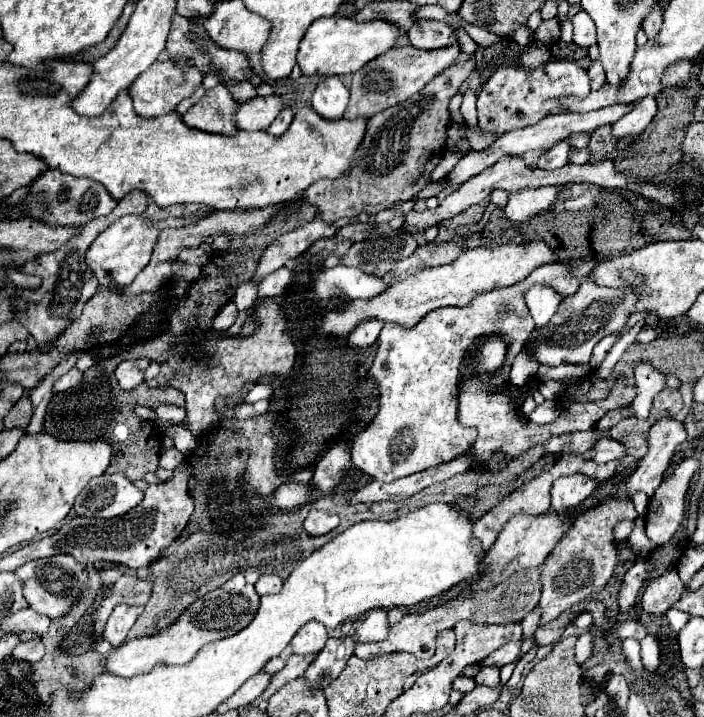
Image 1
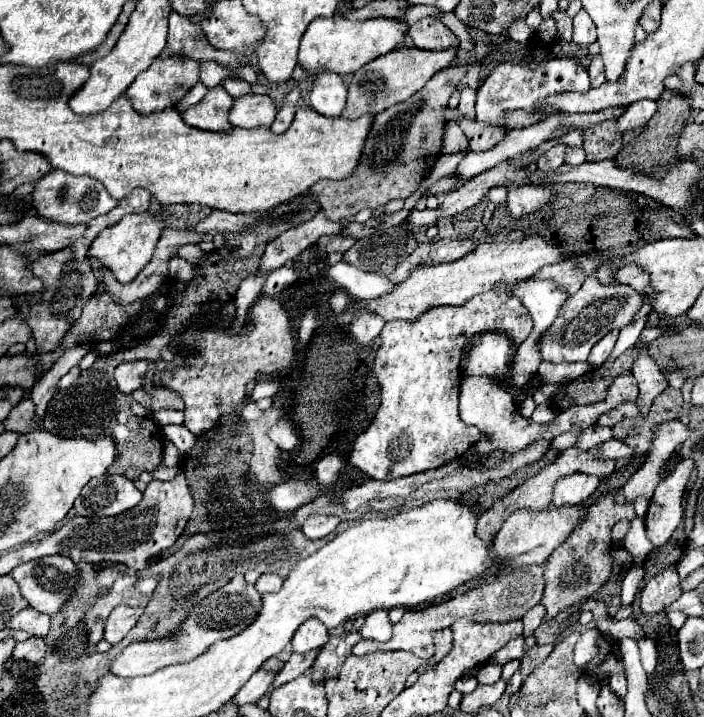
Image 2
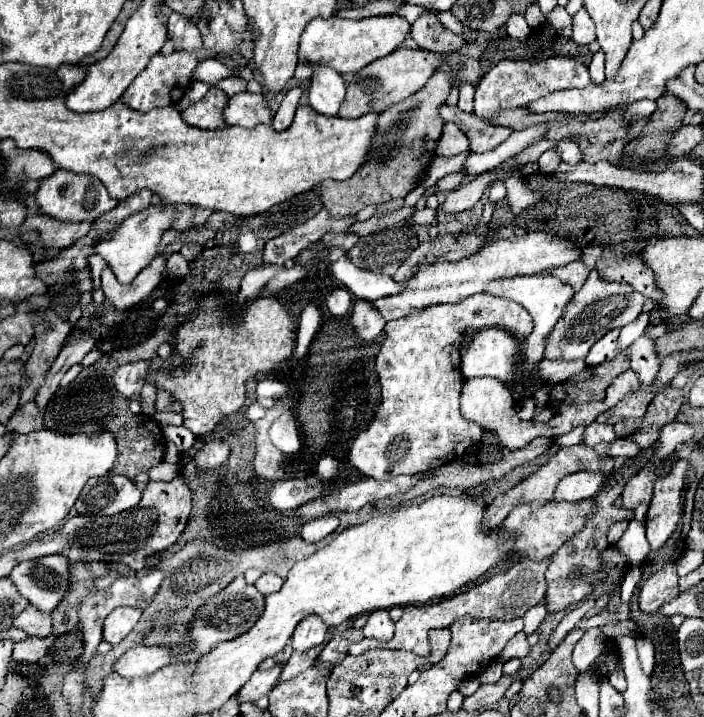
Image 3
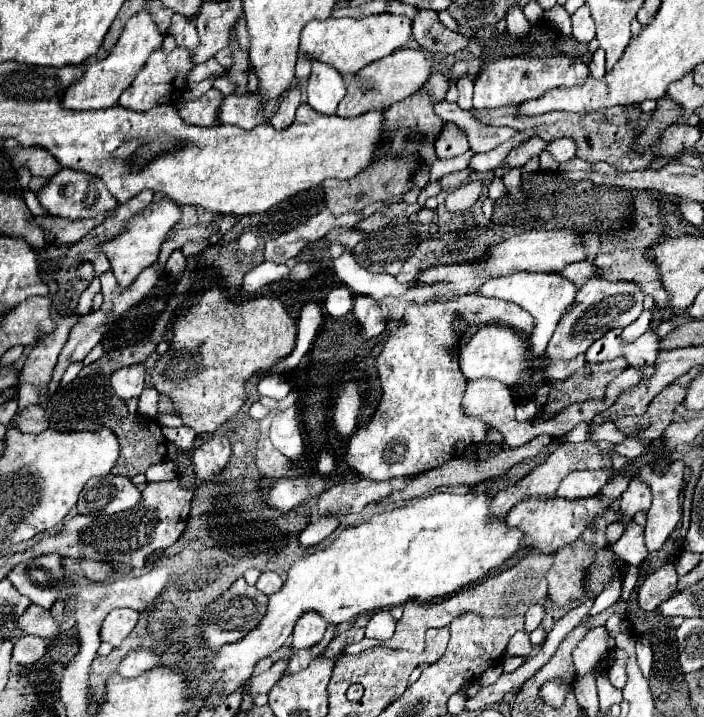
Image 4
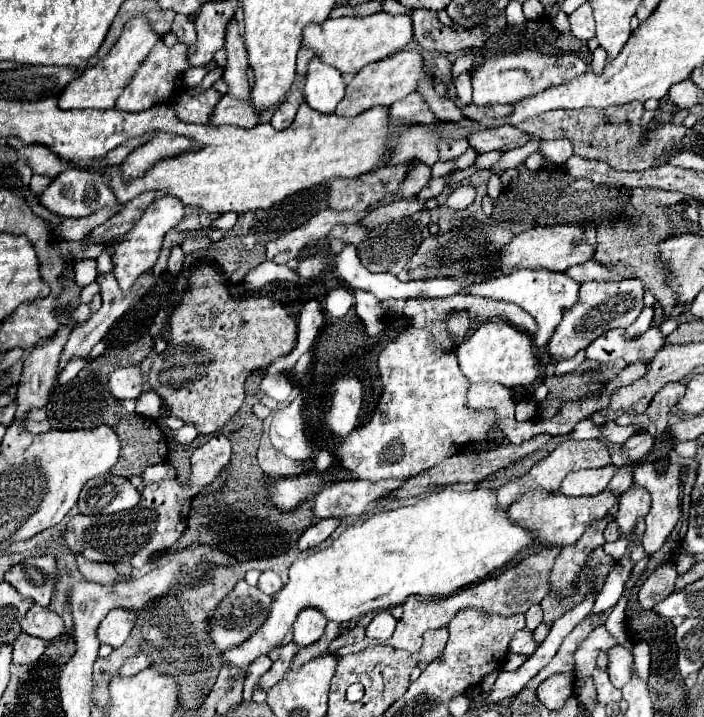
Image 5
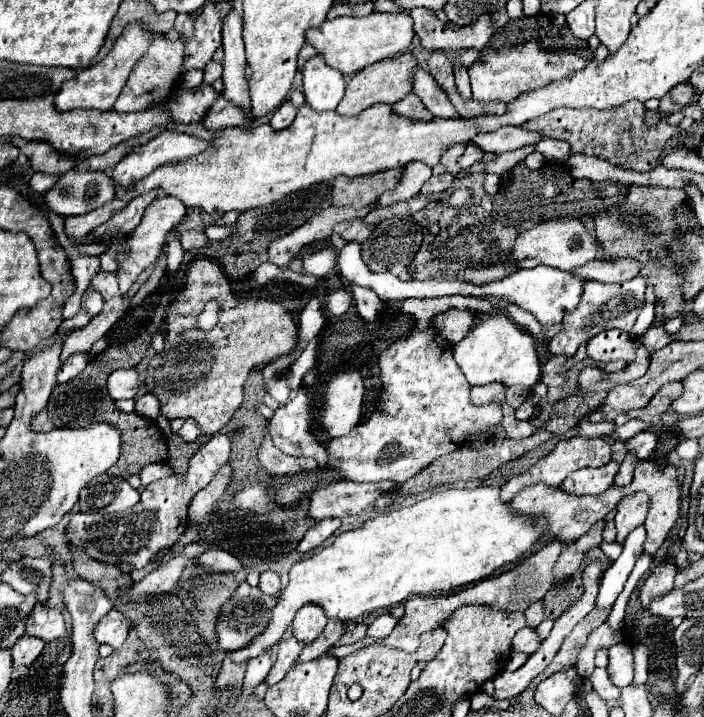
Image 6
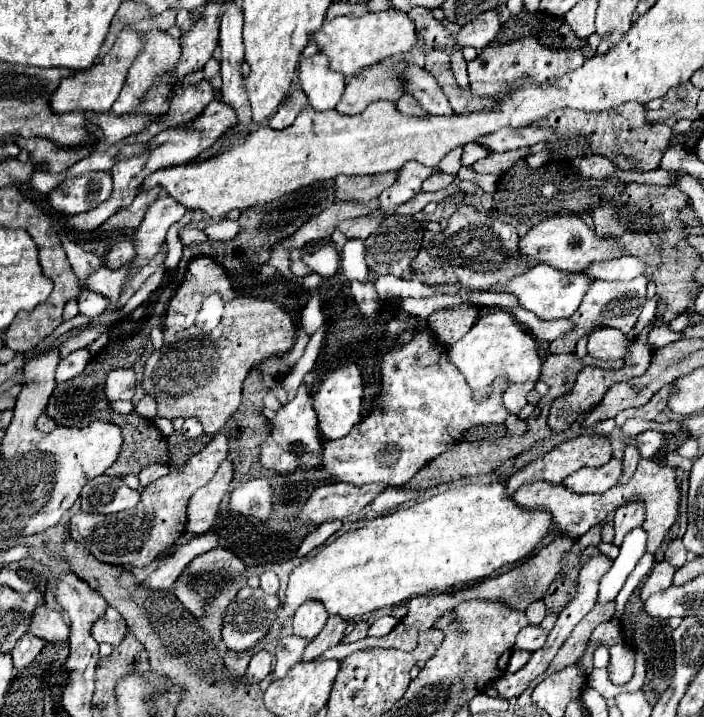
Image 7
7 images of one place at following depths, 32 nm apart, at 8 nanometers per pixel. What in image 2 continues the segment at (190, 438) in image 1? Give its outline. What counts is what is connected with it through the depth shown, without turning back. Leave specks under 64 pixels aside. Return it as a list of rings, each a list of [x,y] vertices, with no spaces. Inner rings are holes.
[[[164,426],[162,432],[166,440],[170,440],[182,454],[188,452],[196,442],[196,436],[186,426]]]

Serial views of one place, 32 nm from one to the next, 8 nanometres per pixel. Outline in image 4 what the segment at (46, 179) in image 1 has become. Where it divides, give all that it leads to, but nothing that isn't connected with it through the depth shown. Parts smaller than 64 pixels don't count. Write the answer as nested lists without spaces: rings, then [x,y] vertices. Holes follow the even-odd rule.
[[[64,168],[54,178],[50,178],[44,184],[44,188],[38,192],[38,200],[52,216],[70,218],[70,220],[96,216],[98,212],[112,210],[118,204],[118,200],[110,194],[110,190],[104,186],[100,176],[94,176],[94,174],[88,174],[88,172],[80,172],[80,170],[72,170],[72,168]]]

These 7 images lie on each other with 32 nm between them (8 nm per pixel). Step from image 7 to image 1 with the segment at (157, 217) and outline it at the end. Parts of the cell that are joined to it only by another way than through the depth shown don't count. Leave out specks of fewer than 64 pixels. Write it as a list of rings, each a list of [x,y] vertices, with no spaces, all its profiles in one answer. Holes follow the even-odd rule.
[[[128,214],[120,220],[116,220],[116,224],[112,224],[110,228],[106,228],[90,246],[88,254],[86,254],[86,262],[90,272],[98,278],[98,282],[102,286],[108,286],[110,276],[114,276],[114,282],[120,286],[130,284],[138,272],[150,262],[154,244],[158,240],[158,226],[152,224],[146,216],[136,216],[136,214]],[[110,274],[110,276],[108,276]]]

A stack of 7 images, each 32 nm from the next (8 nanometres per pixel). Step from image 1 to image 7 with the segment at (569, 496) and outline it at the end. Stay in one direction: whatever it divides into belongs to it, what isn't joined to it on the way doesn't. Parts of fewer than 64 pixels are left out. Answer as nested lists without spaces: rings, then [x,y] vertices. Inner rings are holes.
[[[612,458],[608,464],[604,464],[600,468],[580,468],[580,470],[576,470],[572,476],[568,476],[564,480],[564,484],[574,492],[602,494],[602,492],[606,492],[606,490],[610,490],[612,486],[618,484],[618,480],[622,478],[622,470],[624,470],[622,460]]]

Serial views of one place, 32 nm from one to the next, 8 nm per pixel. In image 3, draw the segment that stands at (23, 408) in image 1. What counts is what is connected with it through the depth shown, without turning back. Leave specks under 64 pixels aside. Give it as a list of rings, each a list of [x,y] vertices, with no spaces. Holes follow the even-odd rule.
[[[28,402],[26,406],[22,406],[22,410],[18,408],[12,416],[12,420],[6,424],[6,428],[10,432],[22,432],[22,434],[28,434],[28,432],[38,432],[38,430],[44,430],[44,416],[40,412],[40,408],[34,404],[34,402]]]

